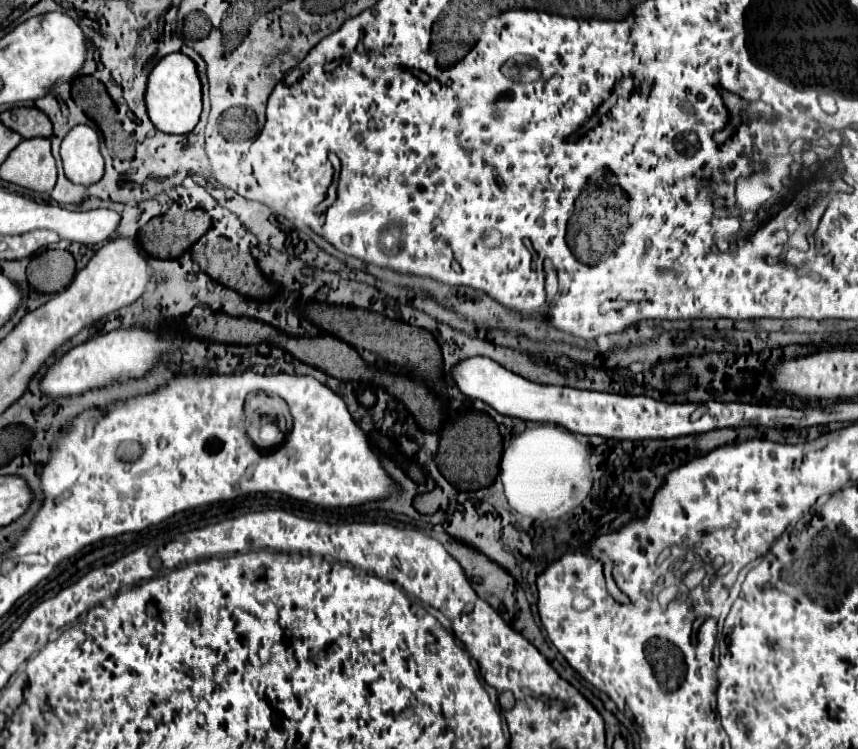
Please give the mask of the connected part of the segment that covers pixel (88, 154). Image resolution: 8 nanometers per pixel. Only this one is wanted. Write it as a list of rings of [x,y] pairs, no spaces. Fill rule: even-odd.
[[[76,125],[64,137],[60,155],[64,161],[64,173],[72,183],[90,187],[104,175],[100,139],[96,129],[88,125]]]

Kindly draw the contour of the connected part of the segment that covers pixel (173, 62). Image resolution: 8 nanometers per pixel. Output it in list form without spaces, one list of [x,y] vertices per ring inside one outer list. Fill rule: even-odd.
[[[170,53],[160,59],[148,77],[146,89],[146,107],[152,123],[166,133],[182,135],[190,133],[202,113],[202,85],[198,79],[196,63],[184,53]]]

